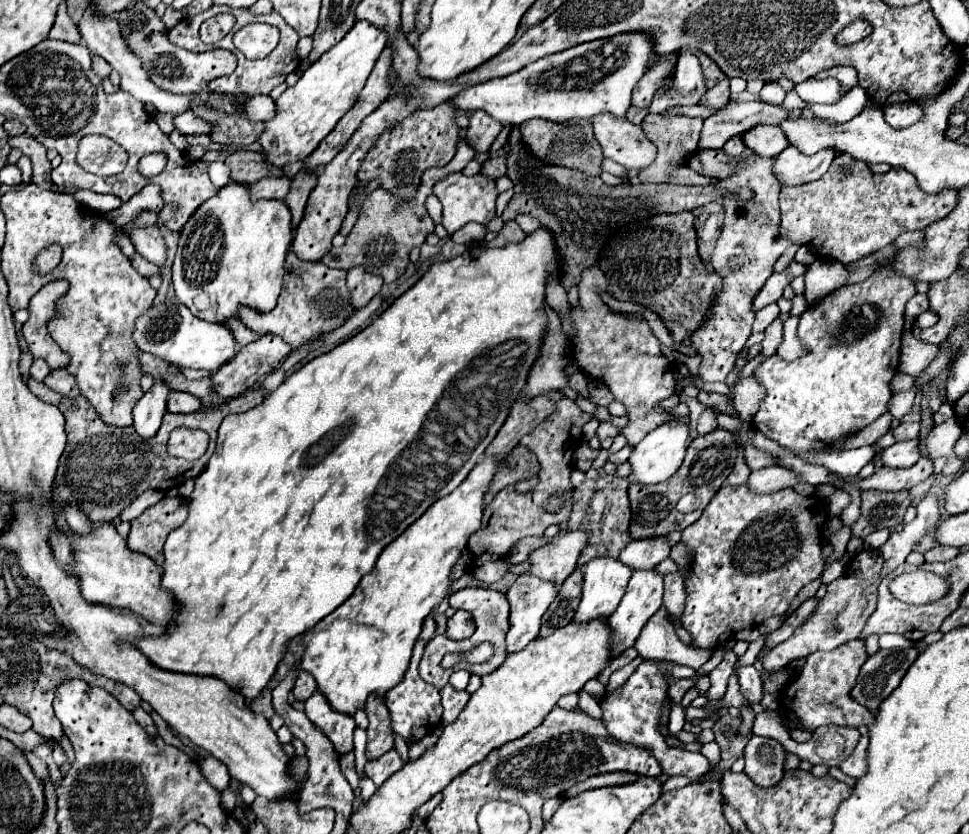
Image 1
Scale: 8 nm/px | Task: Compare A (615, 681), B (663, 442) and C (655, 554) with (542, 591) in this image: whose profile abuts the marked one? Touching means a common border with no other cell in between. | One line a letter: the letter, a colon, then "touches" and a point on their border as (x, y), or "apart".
A: apart
B: apart
C: apart

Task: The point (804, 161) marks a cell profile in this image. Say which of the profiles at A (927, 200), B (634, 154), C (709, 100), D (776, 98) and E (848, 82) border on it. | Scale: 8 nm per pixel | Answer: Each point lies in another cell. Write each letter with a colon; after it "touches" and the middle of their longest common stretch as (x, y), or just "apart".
A: touches (812, 180)
B: apart
C: apart
D: apart
E: apart

